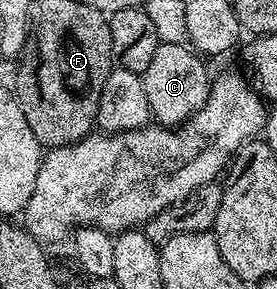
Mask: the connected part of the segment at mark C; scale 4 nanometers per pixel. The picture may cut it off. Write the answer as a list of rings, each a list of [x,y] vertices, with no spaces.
[[[159,41],[148,68],[144,68],[140,76],[144,84],[144,96],[148,96],[148,108],[157,125],[177,128],[196,111],[204,108],[210,98],[212,74],[206,71],[201,61],[206,63],[189,45]]]

